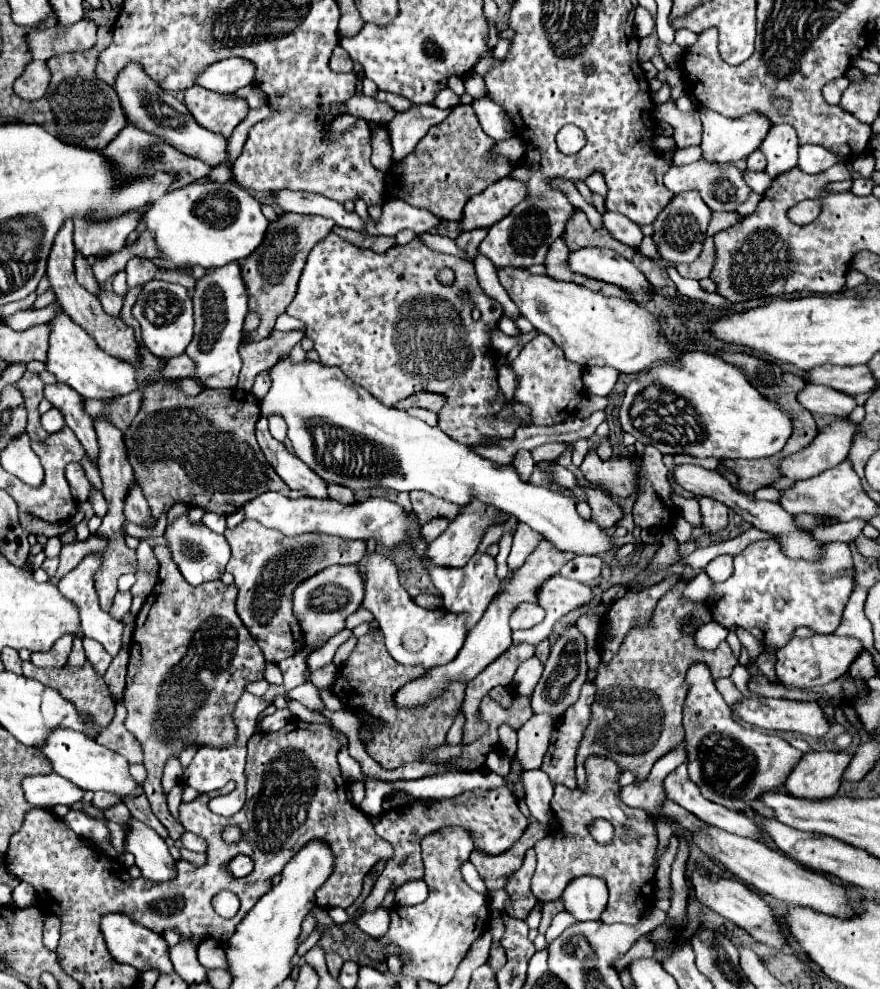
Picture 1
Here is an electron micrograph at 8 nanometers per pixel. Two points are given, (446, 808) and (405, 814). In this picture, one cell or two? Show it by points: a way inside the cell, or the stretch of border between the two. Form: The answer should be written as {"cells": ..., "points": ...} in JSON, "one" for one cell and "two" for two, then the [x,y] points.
{"cells":"one","points":[[432,824]]}

